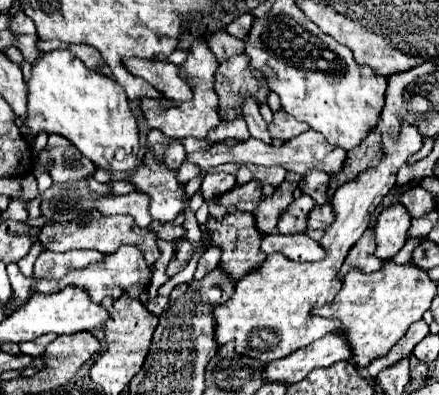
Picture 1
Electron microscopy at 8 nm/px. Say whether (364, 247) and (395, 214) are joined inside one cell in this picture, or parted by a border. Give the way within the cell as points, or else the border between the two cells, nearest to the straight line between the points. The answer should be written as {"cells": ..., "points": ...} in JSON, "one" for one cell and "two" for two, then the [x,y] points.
{"cells":"two","points":[[374,225],[374,241],[376,242],[375,256],[377,256],[377,258],[380,258],[383,261]]}

